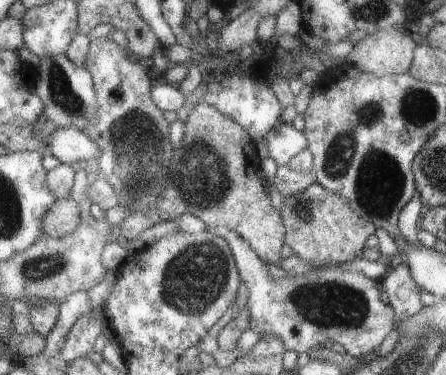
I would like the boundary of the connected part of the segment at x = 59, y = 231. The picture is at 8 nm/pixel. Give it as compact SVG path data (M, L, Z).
M69 197L58 200L58 203L47 212L43 224L46 225L46 234L58 239L73 234L83 221L79 204Z

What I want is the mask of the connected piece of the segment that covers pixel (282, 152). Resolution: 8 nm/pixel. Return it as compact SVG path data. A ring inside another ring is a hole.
M283 123L264 132L263 137L267 139L269 156L278 165L287 165L291 158L307 150L309 146L305 131L297 130L291 123Z

